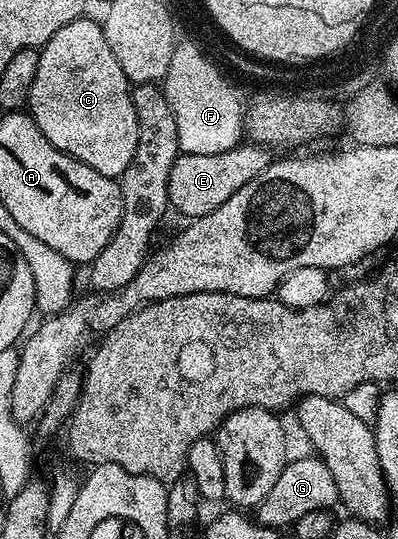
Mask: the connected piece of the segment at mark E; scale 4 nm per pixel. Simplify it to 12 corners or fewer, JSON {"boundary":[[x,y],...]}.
{"boundary":[[265,146],[183,152],[167,183],[186,219],[222,207],[273,161]]}

